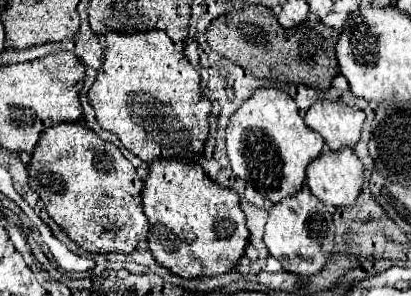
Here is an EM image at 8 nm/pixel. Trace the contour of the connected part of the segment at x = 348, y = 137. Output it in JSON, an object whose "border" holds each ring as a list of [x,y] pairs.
{"border":[[[319,101],[305,113],[305,125],[319,133],[331,151],[353,147],[361,139],[365,113],[339,101]]]}

